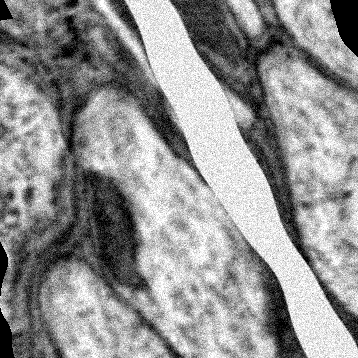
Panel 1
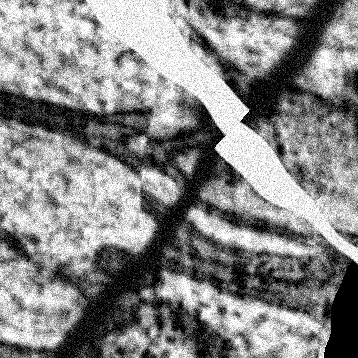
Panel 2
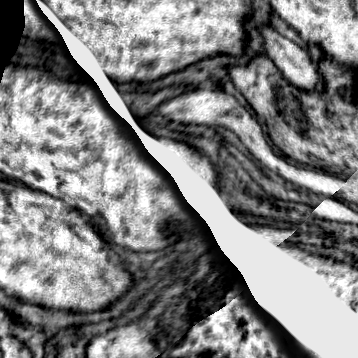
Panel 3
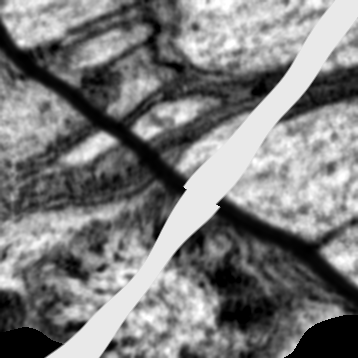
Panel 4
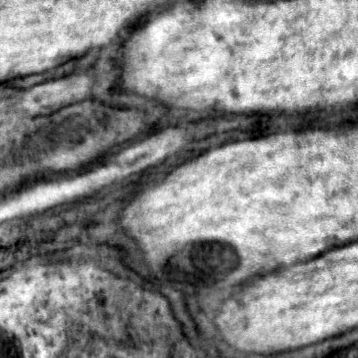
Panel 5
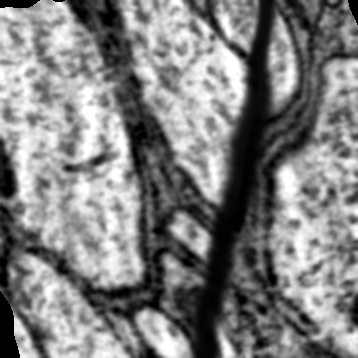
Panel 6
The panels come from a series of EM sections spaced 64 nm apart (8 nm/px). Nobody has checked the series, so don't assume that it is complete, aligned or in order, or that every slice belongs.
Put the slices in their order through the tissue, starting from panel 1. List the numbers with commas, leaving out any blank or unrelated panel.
1, 6, 5, 2, 3, 4

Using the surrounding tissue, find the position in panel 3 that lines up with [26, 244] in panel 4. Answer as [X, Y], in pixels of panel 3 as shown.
[357, 291]

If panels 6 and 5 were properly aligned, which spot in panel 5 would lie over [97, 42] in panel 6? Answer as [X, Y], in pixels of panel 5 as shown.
[344, 107]

